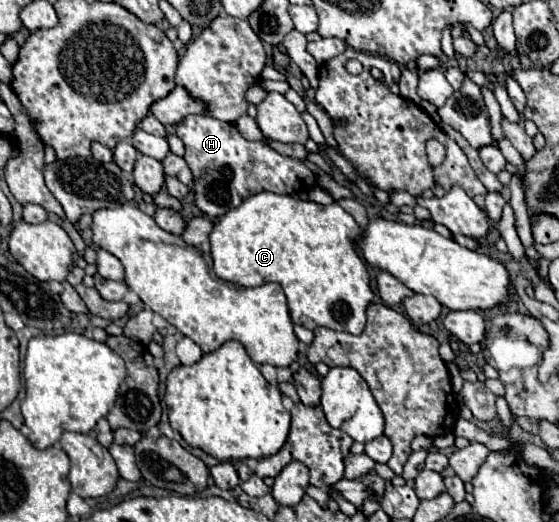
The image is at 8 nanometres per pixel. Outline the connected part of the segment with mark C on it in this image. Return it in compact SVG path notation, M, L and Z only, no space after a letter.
M260 192L246 198L238 208L226 212L210 232L214 272L220 280L238 286L262 286L276 282L282 286L294 324L314 330L318 326L330 330L346 330L350 334L360 334L366 326L366 308L374 294L370 290L370 276L364 260L354 252L350 236L358 232L356 220L340 208L336 202L322 206L316 202L280 196L274 192Z

